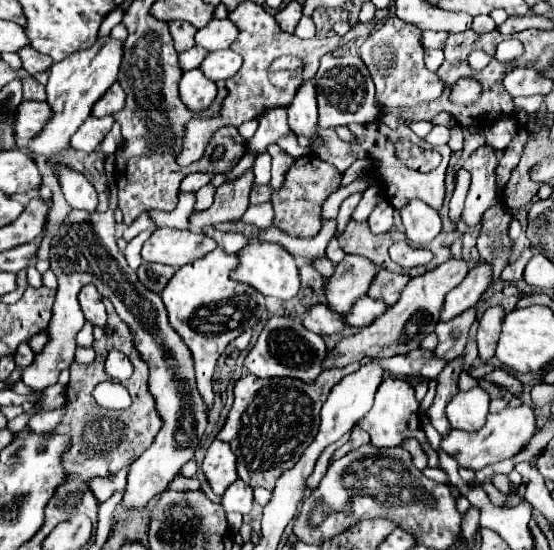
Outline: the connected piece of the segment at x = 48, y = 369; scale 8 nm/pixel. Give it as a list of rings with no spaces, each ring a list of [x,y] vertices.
[[[73,210],[69,214],[69,218],[63,222],[59,234],[53,238],[51,242],[51,270],[57,276],[57,298],[55,298],[55,306],[53,306],[53,318],[49,324],[49,342],[43,348],[43,352],[39,352],[33,360],[33,364],[29,364],[23,370],[21,380],[25,382],[25,386],[29,386],[31,390],[43,390],[47,386],[53,386],[59,378],[59,372],[63,368],[69,368],[73,362],[73,354],[75,354],[75,334],[81,330],[81,312],[79,312],[79,302],[77,302],[77,292],[81,290],[81,286],[85,286],[87,282],[97,284],[97,288],[117,288],[117,314],[121,318],[131,318],[133,320],[125,320],[135,336],[135,348],[141,352],[141,356],[149,362],[149,390],[157,400],[157,410],[163,418],[163,428],[159,430],[159,434],[155,436],[153,444],[129,466],[129,474],[127,474],[127,488],[121,500],[121,508],[123,510],[143,510],[153,498],[157,498],[167,486],[169,482],[181,472],[181,466],[185,466],[193,456],[195,456],[195,446],[199,444],[203,430],[207,426],[207,418],[205,418],[205,404],[201,402],[201,396],[197,392],[195,386],[195,372],[193,372],[193,358],[189,348],[185,346],[185,342],[181,340],[181,336],[175,334],[175,330],[169,326],[169,318],[167,318],[167,310],[163,306],[163,300],[159,294],[147,290],[139,280],[137,274],[129,268],[125,256],[119,252],[117,244],[115,244],[115,216],[105,212],[105,214],[95,214],[95,212],[85,212],[85,210]]]

